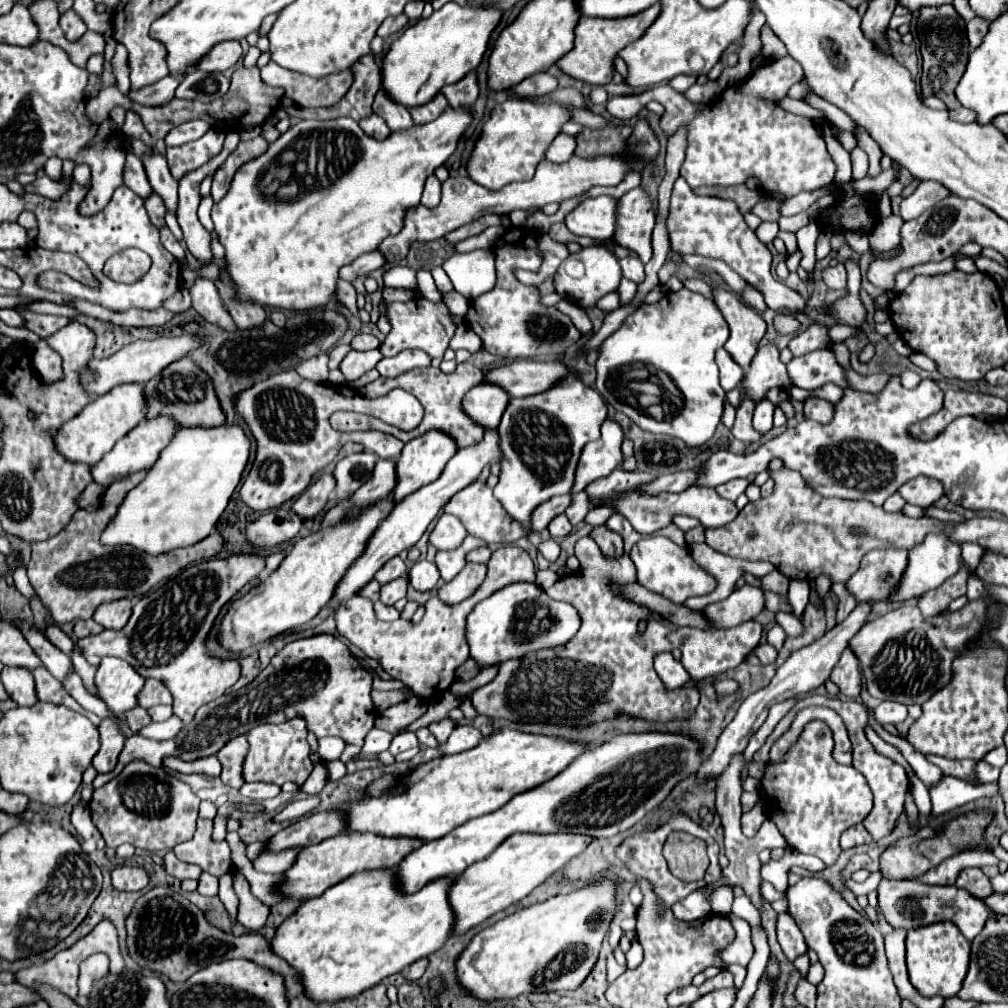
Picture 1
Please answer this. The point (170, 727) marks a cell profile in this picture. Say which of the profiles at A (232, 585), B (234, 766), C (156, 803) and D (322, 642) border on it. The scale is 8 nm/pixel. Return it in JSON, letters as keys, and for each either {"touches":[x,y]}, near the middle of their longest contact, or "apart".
{"A":{"touches":[179,719]},"B":"apart","C":"apart","D":{"touches":[158,739]}}

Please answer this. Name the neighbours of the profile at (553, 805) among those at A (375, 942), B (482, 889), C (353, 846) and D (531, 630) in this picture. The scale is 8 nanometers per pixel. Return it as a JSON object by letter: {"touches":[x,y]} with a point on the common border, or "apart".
{"A":{"touches":[420,887]},"B":{"touches":[523,832]},"C":{"touches":[411,852]},"D":"apart"}

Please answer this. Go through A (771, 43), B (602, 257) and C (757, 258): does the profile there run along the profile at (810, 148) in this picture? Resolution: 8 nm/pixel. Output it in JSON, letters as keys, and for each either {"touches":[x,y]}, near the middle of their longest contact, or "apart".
{"A":{"touches":[774,58]},"B":"apart","C":{"touches":[687,183]}}

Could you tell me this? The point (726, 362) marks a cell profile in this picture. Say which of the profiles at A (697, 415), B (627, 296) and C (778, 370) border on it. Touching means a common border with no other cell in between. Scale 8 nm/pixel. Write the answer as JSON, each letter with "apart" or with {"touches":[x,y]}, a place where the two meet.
{"A":{"touches":[718,370]},"B":"apart","C":{"touches":[741,380]}}

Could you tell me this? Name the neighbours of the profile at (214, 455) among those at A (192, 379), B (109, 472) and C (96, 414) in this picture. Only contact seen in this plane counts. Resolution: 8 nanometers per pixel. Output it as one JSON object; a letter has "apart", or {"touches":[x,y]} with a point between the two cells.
{"A":{"touches":[202,426]},"B":{"touches":[164,447]},"C":"apart"}

